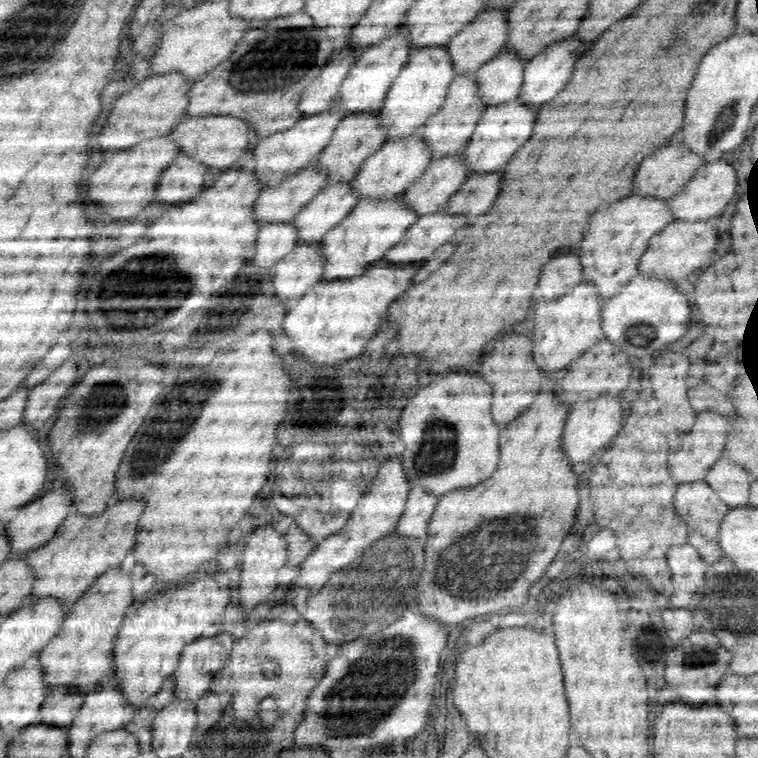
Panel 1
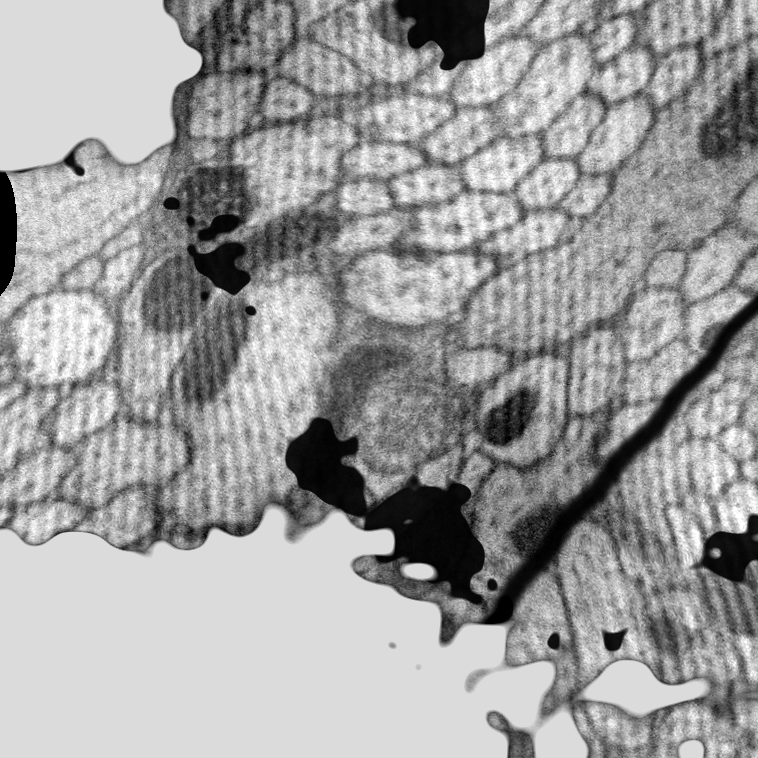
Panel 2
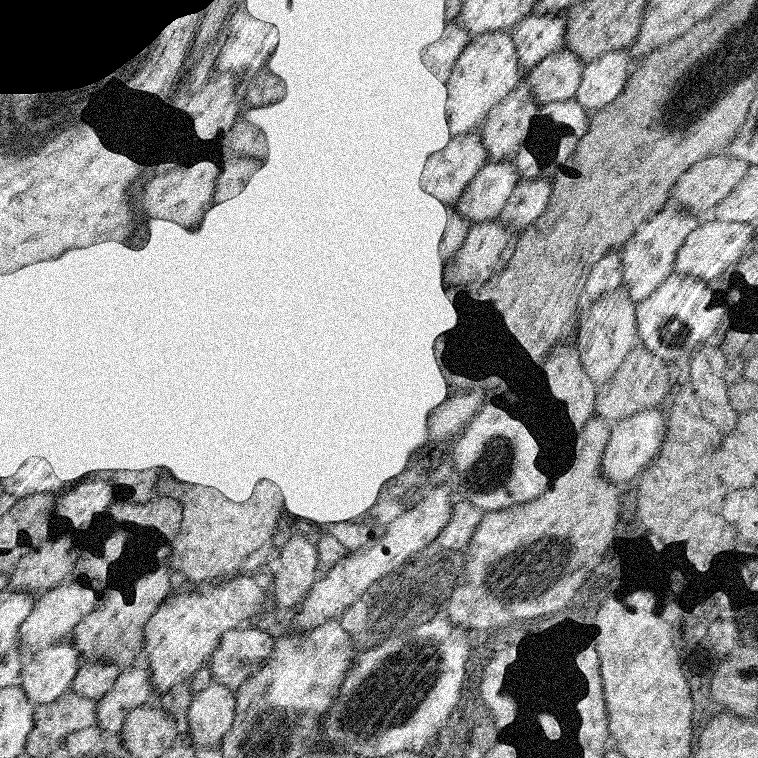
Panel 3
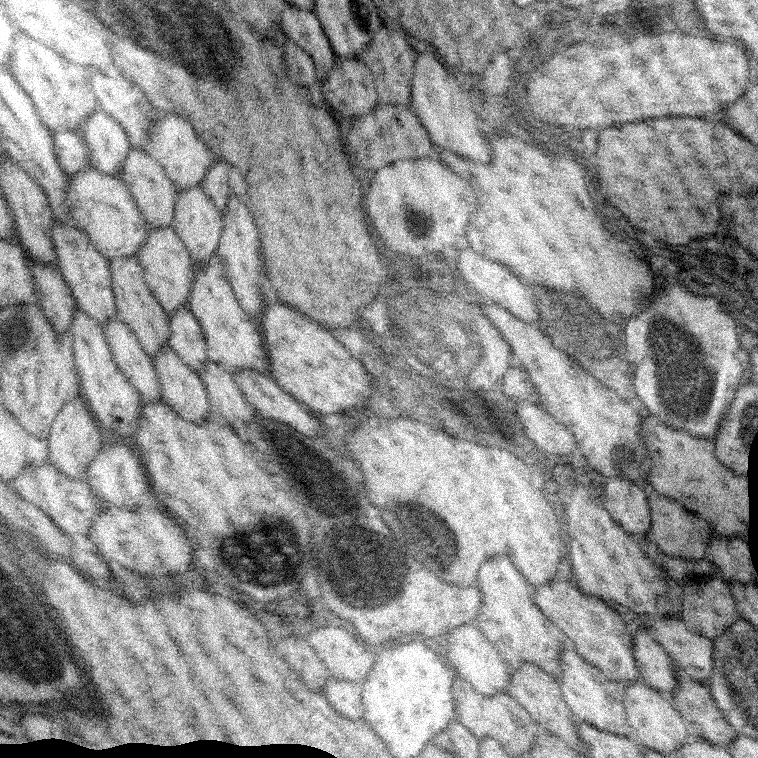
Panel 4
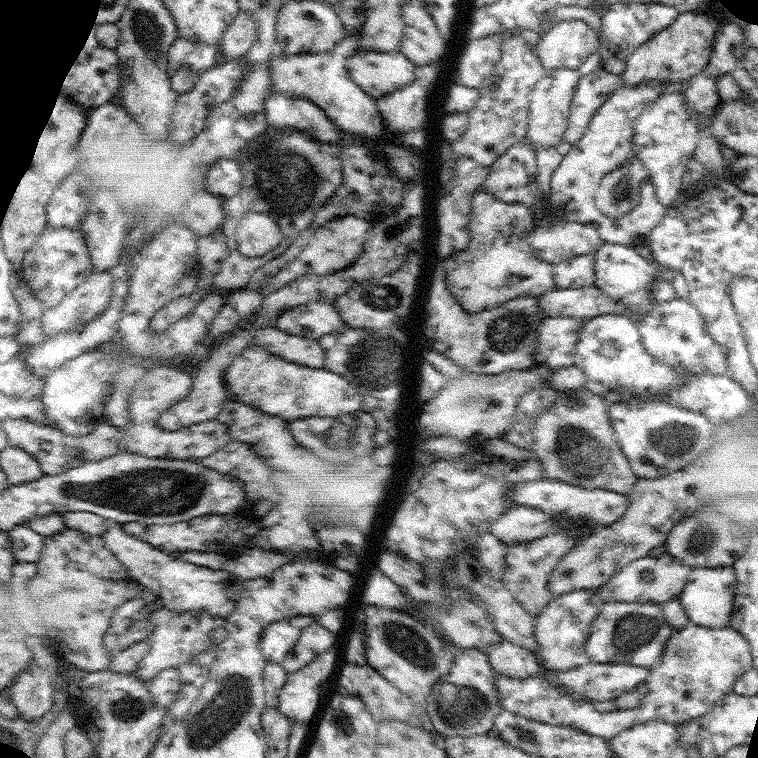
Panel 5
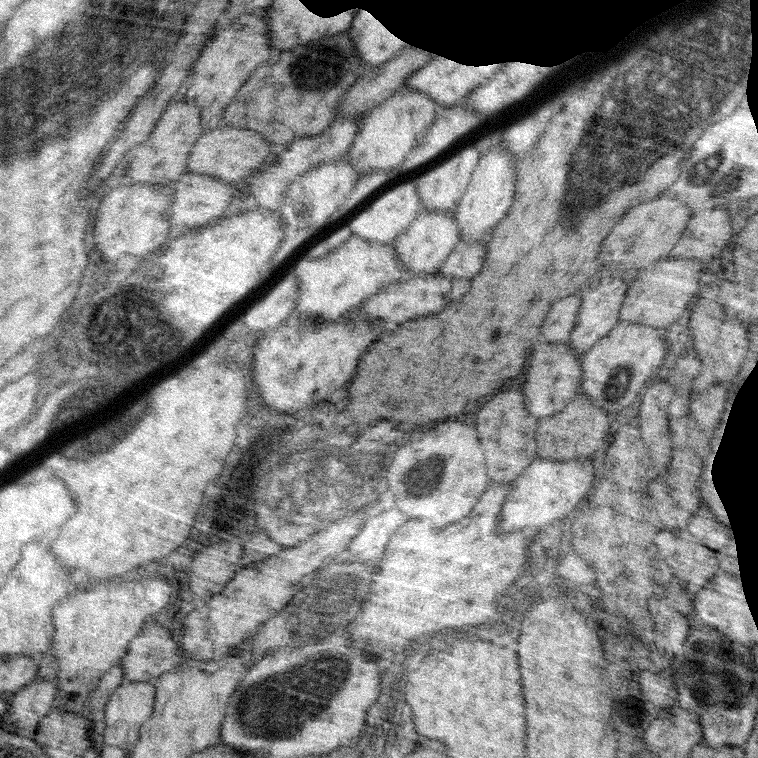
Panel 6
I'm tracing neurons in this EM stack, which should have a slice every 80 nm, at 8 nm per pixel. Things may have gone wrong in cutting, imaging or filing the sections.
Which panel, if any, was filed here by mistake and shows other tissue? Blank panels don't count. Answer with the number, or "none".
5

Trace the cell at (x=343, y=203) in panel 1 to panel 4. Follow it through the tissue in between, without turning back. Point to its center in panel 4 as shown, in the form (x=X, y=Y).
(x=188, y=340)

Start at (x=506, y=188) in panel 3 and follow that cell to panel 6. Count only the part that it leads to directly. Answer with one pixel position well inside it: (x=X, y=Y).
(x=423, y=251)

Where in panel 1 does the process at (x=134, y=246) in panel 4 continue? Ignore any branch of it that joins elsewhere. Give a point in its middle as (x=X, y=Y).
(x=420, y=91)

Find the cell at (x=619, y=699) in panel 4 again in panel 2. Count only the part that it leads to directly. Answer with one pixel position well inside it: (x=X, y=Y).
(x=29, y=533)

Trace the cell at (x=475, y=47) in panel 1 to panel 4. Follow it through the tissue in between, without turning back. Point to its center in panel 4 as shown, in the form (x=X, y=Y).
(x=71, y=149)

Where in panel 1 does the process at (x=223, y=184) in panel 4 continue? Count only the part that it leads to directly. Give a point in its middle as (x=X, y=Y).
(x=471, y=201)

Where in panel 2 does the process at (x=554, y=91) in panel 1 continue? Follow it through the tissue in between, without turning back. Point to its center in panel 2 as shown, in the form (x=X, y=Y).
(x=673, y=74)

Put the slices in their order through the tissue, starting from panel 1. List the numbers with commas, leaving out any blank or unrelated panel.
1, 3, 2, 6, 4

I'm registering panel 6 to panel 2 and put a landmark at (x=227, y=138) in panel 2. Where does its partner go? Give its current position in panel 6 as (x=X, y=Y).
(x=157, y=248)

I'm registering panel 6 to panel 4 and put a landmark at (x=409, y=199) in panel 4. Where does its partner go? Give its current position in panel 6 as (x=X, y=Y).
(x=443, y=469)

